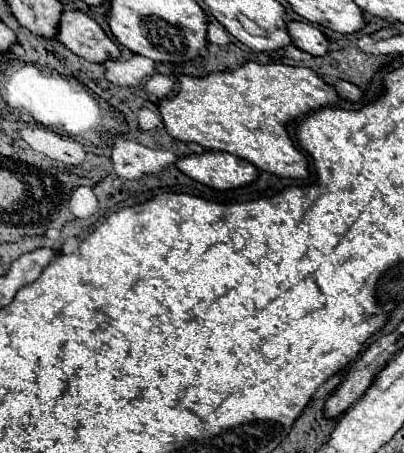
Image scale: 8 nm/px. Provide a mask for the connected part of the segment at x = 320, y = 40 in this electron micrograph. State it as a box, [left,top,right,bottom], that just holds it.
[287,21,327,55]

